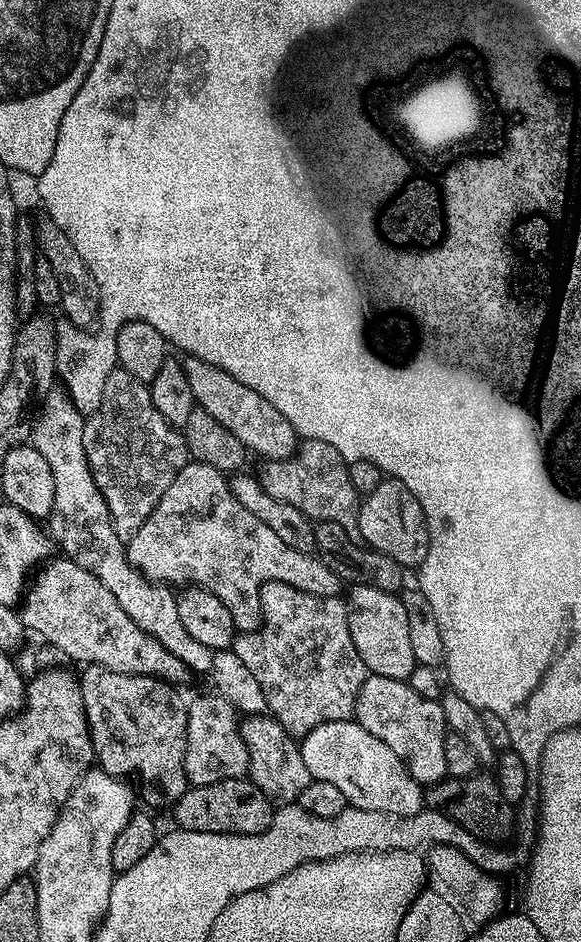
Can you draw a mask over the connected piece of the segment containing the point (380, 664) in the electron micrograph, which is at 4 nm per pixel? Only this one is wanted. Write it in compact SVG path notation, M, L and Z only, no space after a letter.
M353 584L347 589L348 592L348 612L346 608L346 623L348 633L352 639L352 646L356 651L361 663L371 675L385 676L395 680L407 681L408 675L418 667L416 655L412 650L412 641L406 628L406 620L400 613L400 606L396 602L397 597L391 592L383 592L370 586Z

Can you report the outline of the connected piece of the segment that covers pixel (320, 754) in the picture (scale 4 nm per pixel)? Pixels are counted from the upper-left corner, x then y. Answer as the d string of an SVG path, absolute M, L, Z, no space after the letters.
M355 719L326 722L310 730L299 741L298 759L313 780L330 782L342 790L353 808L384 812L390 817L413 816L422 808L422 788L404 769L398 757Z

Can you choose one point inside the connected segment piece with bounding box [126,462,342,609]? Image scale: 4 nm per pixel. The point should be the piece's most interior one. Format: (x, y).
(198, 535)

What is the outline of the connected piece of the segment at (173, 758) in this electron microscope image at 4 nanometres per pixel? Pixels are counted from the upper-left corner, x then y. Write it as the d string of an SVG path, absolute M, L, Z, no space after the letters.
M96 664L87 665L81 672L84 673L78 676L80 701L99 767L117 778L137 772L160 788L168 802L175 802L190 785L184 776L184 726L178 712L176 716L169 685L156 676L118 674Z

